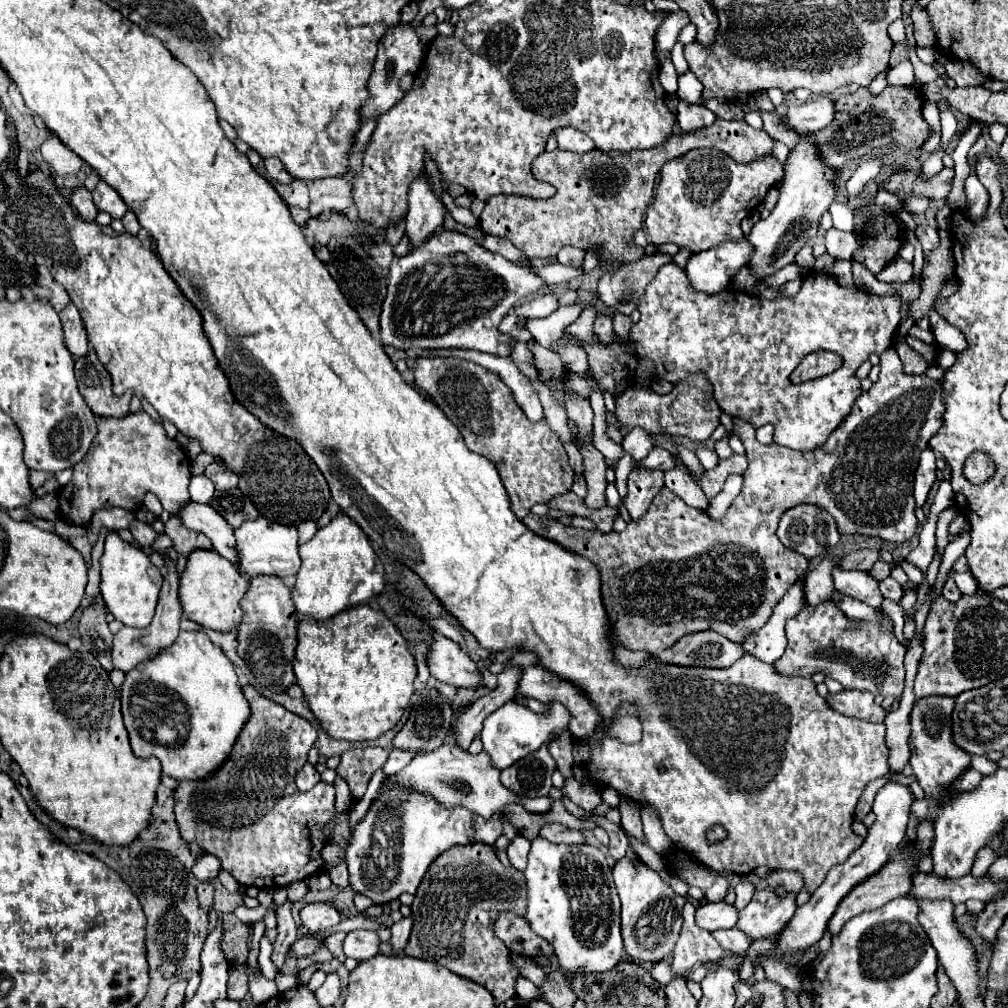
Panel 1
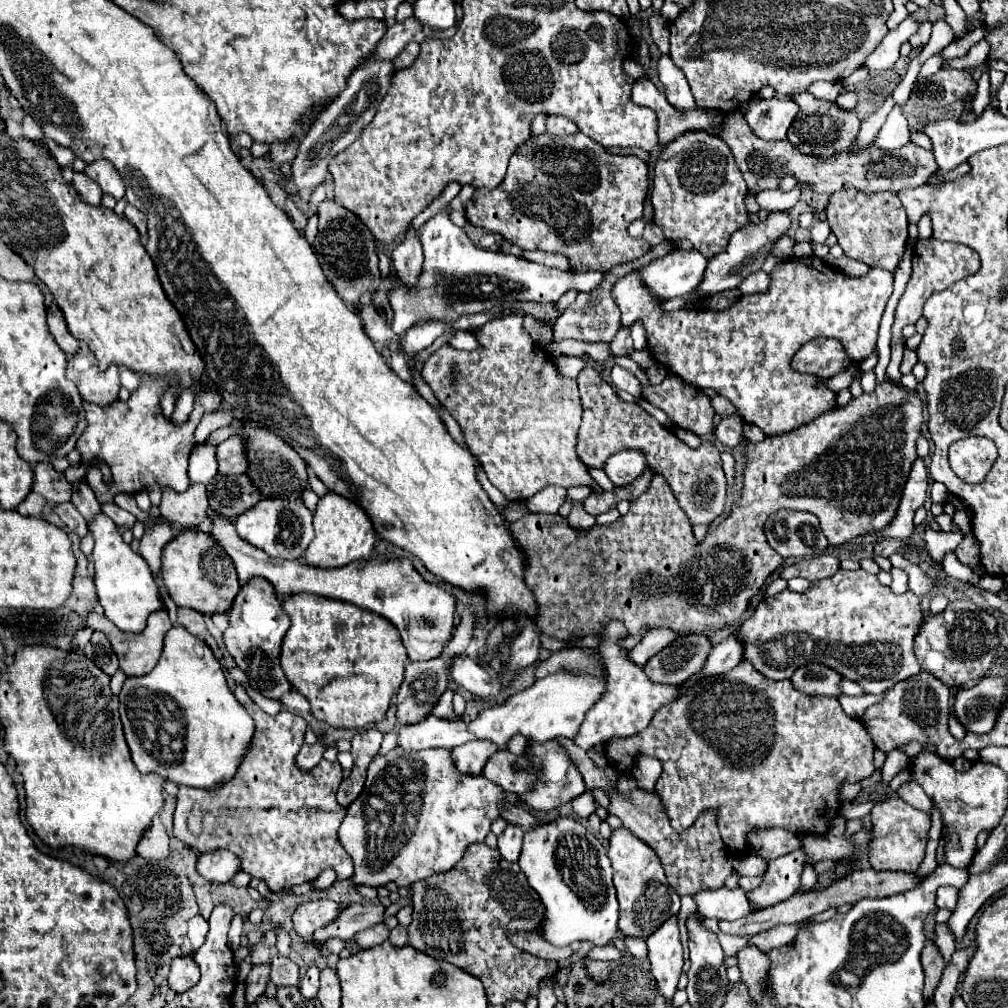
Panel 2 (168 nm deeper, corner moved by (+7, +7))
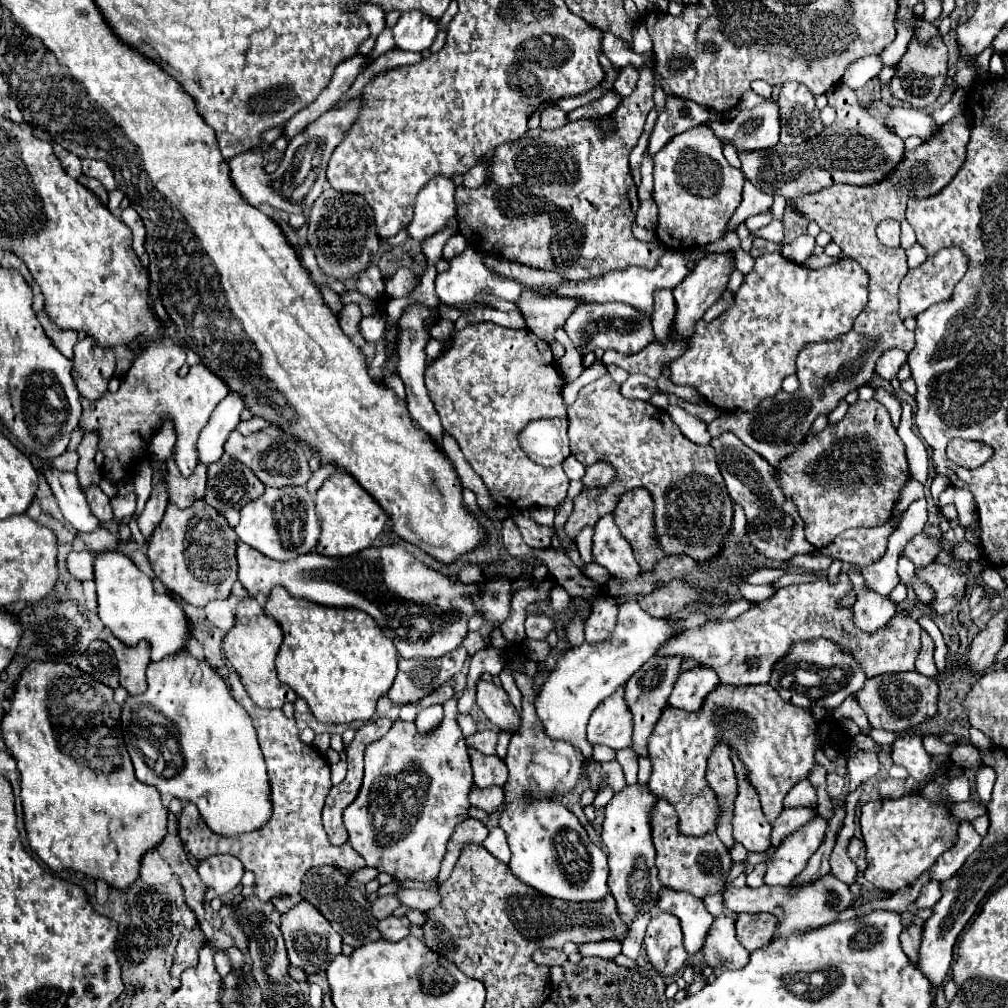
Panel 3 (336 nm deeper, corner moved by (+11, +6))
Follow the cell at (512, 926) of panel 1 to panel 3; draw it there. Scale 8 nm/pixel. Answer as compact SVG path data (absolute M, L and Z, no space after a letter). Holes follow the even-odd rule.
M539 948L533 954L533 960L537 964L545 964L545 966L563 966L567 962L567 954L563 950L549 950L549 948Z

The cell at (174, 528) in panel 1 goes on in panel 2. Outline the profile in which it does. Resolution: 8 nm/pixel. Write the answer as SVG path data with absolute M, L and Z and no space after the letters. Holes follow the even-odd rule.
M191 485L185 493L165 489L159 511L169 523L181 525L183 529L193 529L201 525L209 513L205 485Z

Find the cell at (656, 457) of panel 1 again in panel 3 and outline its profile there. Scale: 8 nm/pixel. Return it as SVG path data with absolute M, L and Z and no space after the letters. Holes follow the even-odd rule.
M597 462L587 466L585 476L581 478L585 488L597 488L597 486L607 486L609 482L613 482L613 468L607 462Z

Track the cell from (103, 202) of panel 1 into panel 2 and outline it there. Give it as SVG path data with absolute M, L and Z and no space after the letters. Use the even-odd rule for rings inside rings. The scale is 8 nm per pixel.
M95 161L89 163L85 169L85 175L89 179L93 179L105 195L115 197L117 201L125 197L125 185L121 181L121 177L117 177L117 171L113 169L113 165L109 161Z

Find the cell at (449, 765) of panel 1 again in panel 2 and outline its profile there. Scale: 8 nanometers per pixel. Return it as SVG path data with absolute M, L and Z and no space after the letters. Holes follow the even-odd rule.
M477 739L477 741L469 741L465 745L453 747L451 757L453 757L453 763L455 763L459 773L479 777L483 773L483 767L485 767L487 759L495 751L497 751L497 745L493 745L491 741Z

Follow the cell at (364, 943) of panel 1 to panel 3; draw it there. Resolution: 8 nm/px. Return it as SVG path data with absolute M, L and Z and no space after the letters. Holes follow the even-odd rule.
M389 916L389 918L383 918L379 922L379 932L385 940L391 940L391 942L397 942L405 936L409 936L409 926L411 922L407 918L395 918L395 916Z

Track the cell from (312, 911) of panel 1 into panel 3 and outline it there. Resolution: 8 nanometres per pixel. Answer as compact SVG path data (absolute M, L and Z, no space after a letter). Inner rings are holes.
M305 900L299 902L297 906L293 906L291 910L287 910L285 914L281 914L281 932L283 932L283 938L285 938L285 946L287 946L291 966L301 968L307 974L327 970L329 962L337 954L341 954L341 936L331 928L329 920L323 918L323 914Z

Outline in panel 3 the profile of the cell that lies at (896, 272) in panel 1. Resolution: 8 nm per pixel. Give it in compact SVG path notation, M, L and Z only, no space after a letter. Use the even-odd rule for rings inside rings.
M819 254L819 256L809 256L807 258L807 262L803 262L801 266L805 266L805 268L825 268L825 266L829 266L829 264L833 264L835 260L831 258L831 256L827 256L827 254Z

